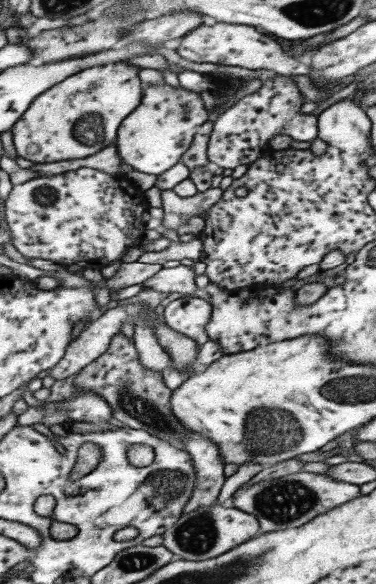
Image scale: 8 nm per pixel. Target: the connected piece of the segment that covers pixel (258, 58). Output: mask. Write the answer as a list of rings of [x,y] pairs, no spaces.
[[[219,22],[211,26],[197,24],[181,36],[176,53],[181,59],[187,59],[193,63],[216,63],[231,65],[231,67],[245,67],[245,69],[269,69],[280,76],[310,73],[310,67],[306,65],[305,60],[292,59],[281,50],[275,37],[248,25]]]

